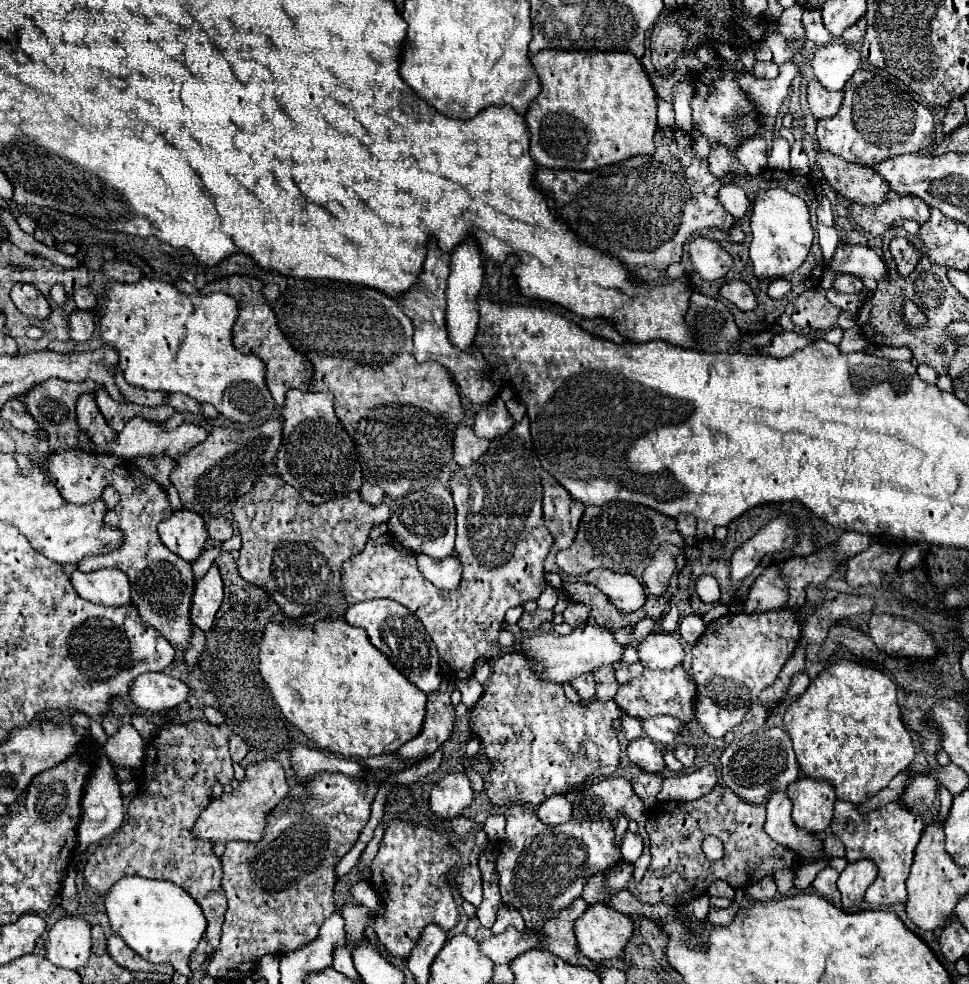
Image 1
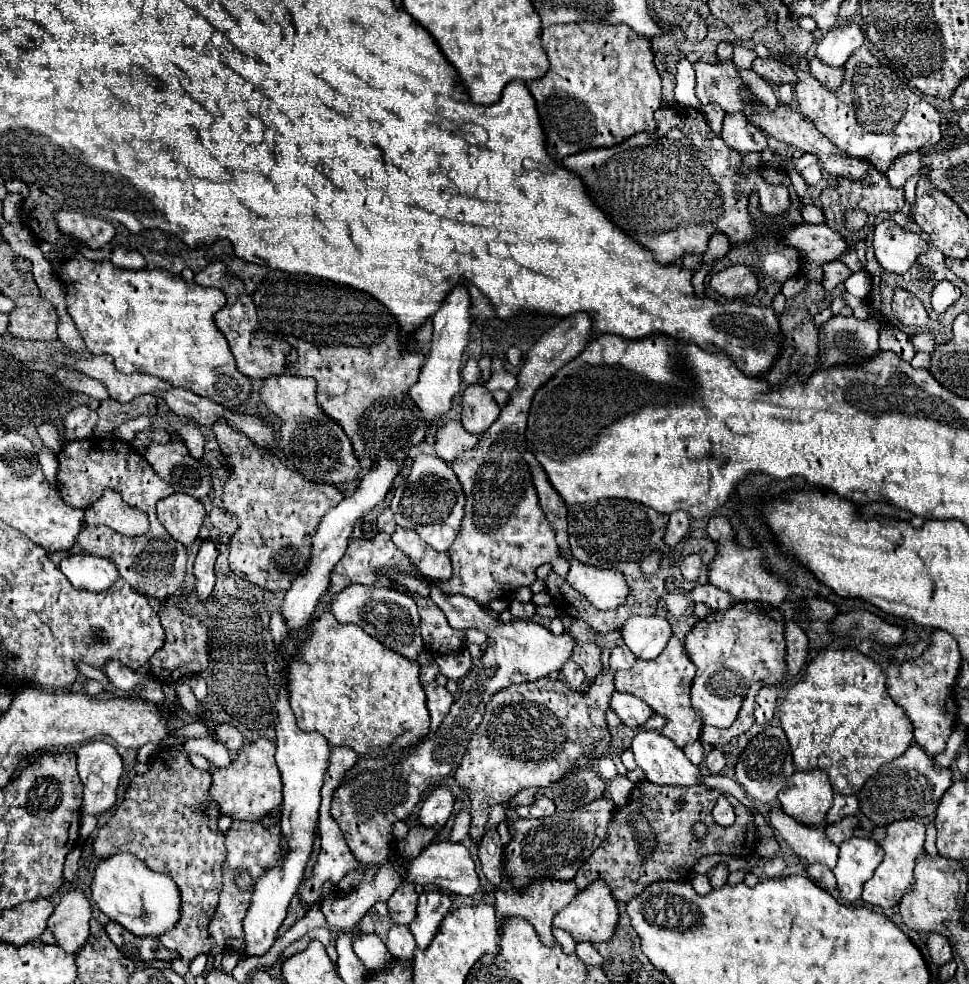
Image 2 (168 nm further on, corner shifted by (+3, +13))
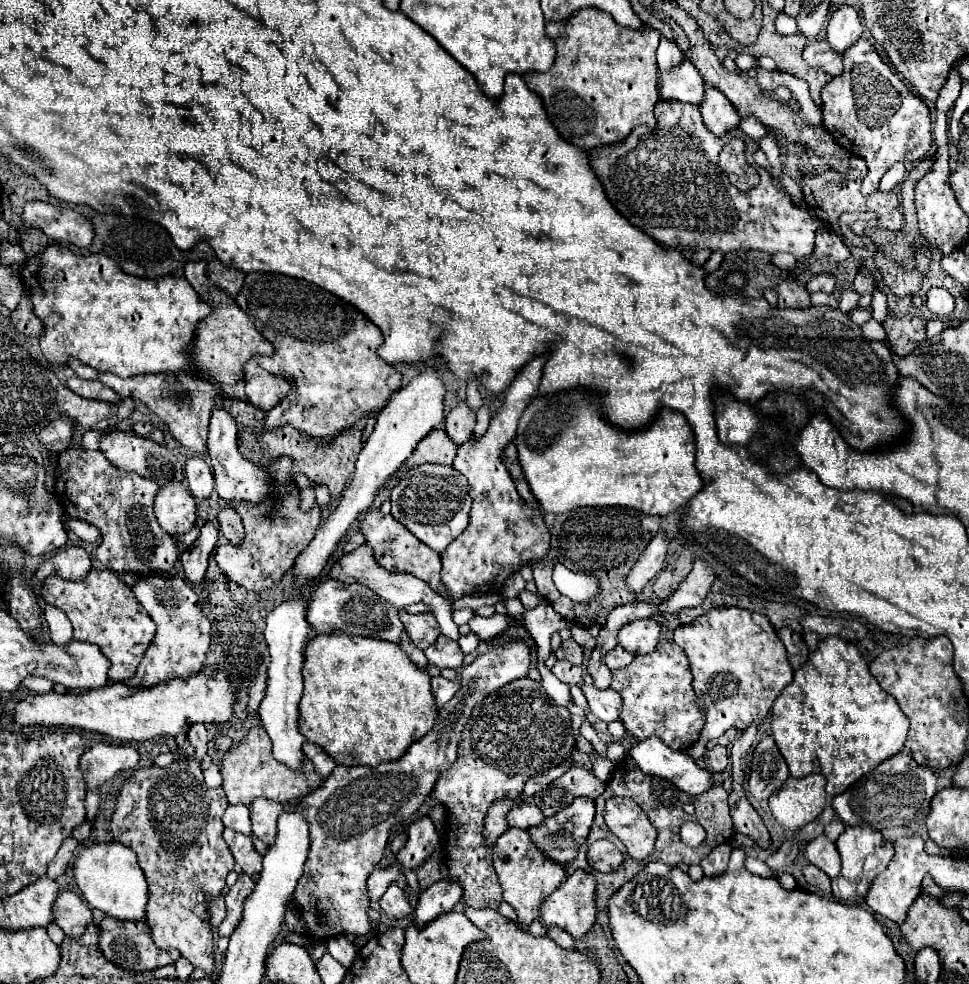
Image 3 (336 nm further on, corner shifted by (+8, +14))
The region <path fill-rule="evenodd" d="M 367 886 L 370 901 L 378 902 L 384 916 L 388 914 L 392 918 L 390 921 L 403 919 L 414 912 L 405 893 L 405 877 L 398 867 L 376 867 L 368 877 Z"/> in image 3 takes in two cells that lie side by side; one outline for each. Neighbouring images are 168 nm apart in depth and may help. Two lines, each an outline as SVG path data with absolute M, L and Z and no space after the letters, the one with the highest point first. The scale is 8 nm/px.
M390 865L388 868L376 867L368 877L367 886L370 895L370 901L377 902L390 884L397 883L403 889L407 888L404 875L396 866Z
M397 883L390 884L386 892L382 894L380 900L377 901L383 910L384 916L388 914L392 920L403 919L414 910L408 903L407 893L401 885Z

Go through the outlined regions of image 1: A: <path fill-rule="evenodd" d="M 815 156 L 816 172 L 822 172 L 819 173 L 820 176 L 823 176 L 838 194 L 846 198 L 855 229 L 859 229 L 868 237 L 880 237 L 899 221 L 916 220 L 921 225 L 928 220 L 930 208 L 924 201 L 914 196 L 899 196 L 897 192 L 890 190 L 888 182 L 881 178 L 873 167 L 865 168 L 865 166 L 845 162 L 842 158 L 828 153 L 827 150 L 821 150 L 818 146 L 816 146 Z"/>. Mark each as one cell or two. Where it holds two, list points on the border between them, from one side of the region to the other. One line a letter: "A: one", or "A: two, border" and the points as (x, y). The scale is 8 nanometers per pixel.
A: two, border (889, 189), (885, 194), (885, 198), (877, 205), (865, 205), (851, 200), (848, 202)

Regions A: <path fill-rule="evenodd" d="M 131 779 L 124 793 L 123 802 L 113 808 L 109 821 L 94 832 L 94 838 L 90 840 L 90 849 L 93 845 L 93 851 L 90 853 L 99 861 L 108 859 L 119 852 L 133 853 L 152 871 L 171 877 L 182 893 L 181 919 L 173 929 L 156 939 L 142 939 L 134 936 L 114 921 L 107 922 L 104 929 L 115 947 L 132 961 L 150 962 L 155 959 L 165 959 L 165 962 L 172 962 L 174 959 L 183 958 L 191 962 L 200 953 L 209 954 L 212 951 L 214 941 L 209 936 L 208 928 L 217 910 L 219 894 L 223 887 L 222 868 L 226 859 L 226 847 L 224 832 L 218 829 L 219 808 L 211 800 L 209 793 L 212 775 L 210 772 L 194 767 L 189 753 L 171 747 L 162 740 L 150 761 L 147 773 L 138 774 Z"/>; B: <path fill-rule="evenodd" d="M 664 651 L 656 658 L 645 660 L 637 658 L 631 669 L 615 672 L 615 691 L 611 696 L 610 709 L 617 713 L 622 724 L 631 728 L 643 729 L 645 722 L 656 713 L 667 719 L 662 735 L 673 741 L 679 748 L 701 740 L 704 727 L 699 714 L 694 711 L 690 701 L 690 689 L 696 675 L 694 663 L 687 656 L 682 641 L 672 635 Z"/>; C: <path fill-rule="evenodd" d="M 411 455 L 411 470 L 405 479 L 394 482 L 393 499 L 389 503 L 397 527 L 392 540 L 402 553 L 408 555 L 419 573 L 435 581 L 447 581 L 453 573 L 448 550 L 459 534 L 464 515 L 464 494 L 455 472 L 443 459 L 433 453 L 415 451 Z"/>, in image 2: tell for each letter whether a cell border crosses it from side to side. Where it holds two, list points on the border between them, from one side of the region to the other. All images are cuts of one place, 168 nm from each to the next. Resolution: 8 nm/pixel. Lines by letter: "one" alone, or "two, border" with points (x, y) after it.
A: two, border (159, 938), (158, 940), (164, 946), (174, 950), (180, 957)
B: two, border (616, 690), (629, 692), (637, 696), (646, 702), (655, 713)
C: two, border (397, 526), (410, 528), (430, 546), (447, 552)

